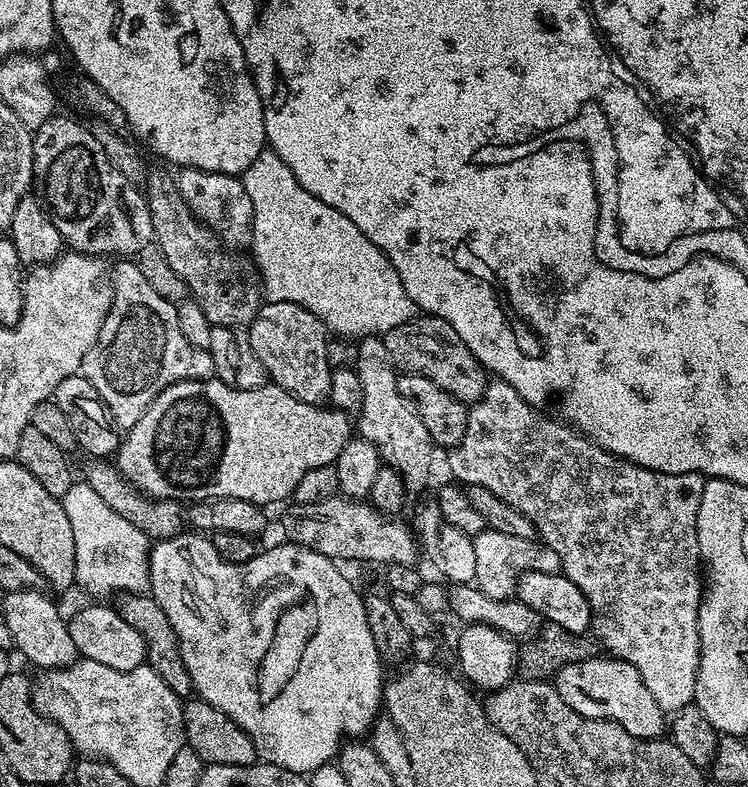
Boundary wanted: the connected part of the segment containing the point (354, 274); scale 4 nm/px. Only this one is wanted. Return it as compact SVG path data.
M265 150L250 162L250 166L242 173L246 186L246 194L250 194L253 206L252 238L250 241L251 259L256 265L262 296L269 304L274 302L294 302L310 314L314 314L323 322L329 333L340 338L363 338L380 336L380 316L388 328L404 324L417 315L418 309L414 301L406 294L394 266L388 257L346 218L334 206L326 206L310 190L302 190L298 178L278 158L278 154Z

